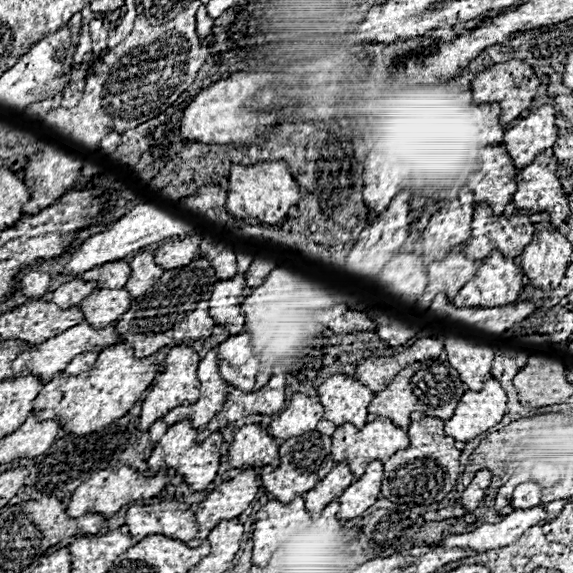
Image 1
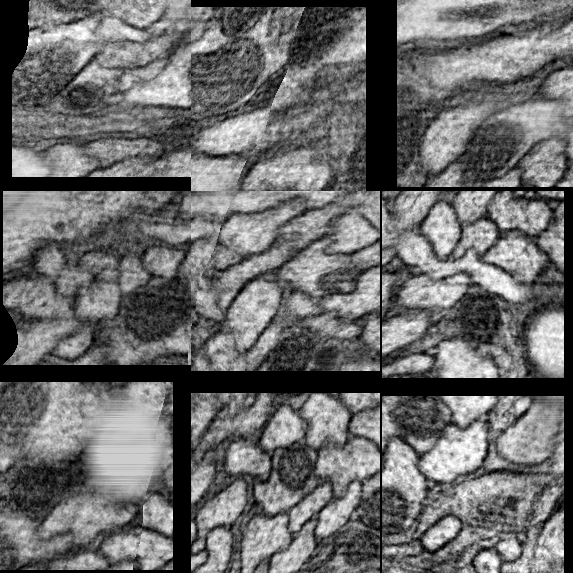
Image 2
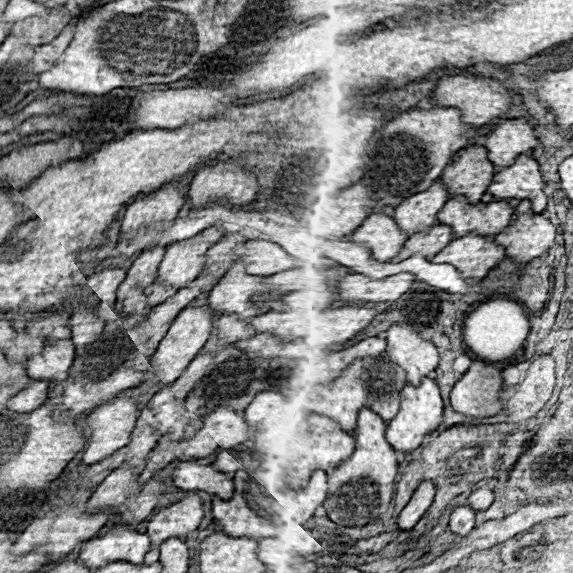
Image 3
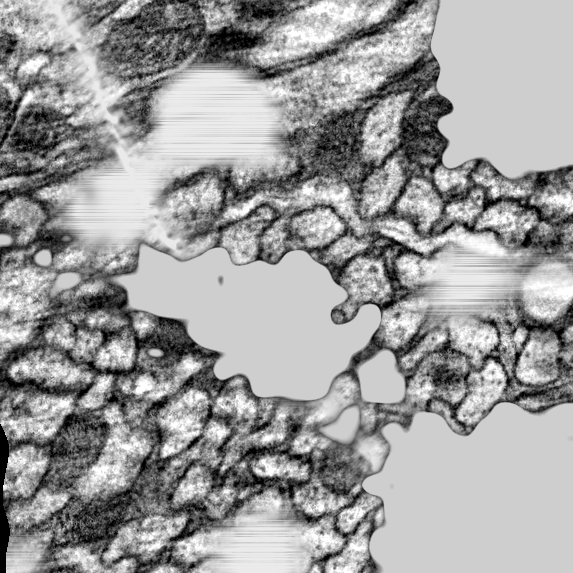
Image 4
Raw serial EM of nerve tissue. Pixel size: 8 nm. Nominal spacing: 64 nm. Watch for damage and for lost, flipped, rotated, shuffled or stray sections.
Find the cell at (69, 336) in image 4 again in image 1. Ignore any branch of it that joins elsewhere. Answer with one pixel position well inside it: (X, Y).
(35, 284)

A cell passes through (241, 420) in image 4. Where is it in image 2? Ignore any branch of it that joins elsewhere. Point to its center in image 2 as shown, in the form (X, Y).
(226, 364)

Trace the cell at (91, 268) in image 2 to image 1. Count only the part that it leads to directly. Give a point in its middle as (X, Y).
(113, 276)

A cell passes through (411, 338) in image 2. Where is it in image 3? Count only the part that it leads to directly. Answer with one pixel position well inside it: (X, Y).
(326, 327)

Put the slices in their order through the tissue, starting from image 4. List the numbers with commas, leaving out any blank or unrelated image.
4, 3, 2, 1

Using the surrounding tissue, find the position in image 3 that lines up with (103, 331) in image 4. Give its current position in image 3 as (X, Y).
(43, 342)

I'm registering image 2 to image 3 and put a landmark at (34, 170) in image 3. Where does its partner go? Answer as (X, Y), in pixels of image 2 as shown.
(114, 156)

